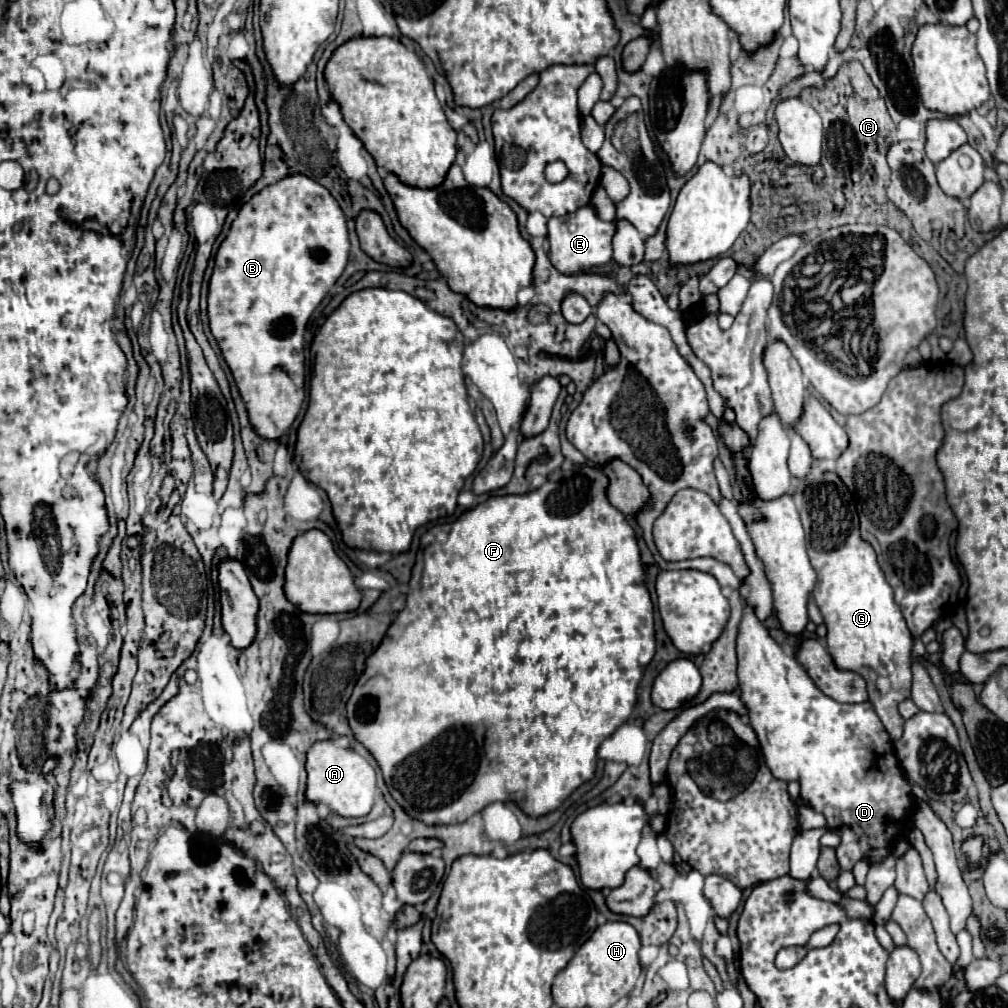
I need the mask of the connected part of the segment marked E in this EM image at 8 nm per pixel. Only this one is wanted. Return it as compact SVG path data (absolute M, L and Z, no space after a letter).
M587 205L581 207L579 211L563 217L551 217L547 221L547 239L549 239L549 259L551 263L567 273L585 273L585 271L595 271L599 265L605 265L613 257L613 247L611 239L615 235L615 223L605 223L601 221L595 211Z

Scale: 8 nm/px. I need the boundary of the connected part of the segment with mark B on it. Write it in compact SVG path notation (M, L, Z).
M301 173L287 175L255 193L239 209L215 255L207 293L209 327L247 403L251 423L267 439L281 439L301 409L305 397L303 333L315 307L341 277L347 257L347 219L339 203L323 185Z

